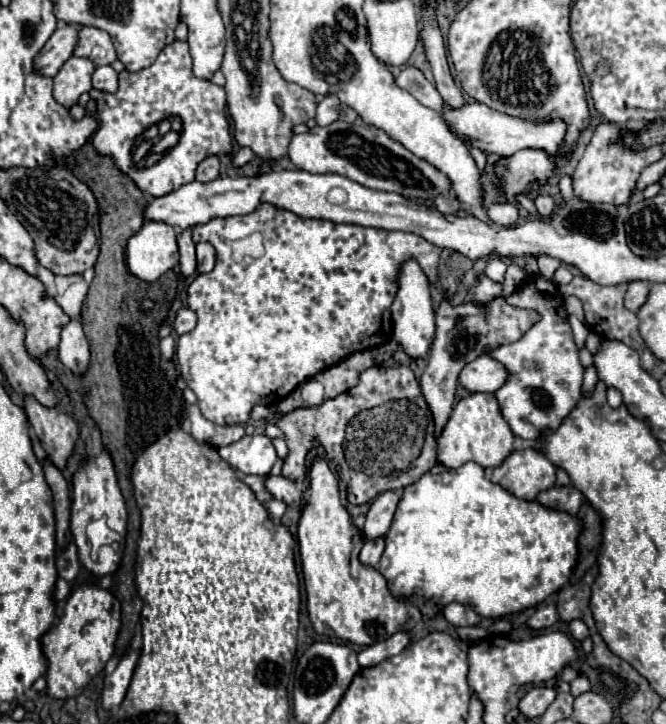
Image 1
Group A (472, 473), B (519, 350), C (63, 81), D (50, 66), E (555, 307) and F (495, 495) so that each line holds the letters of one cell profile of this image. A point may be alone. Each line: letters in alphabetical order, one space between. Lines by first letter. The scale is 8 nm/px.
A F
B E
C
D

